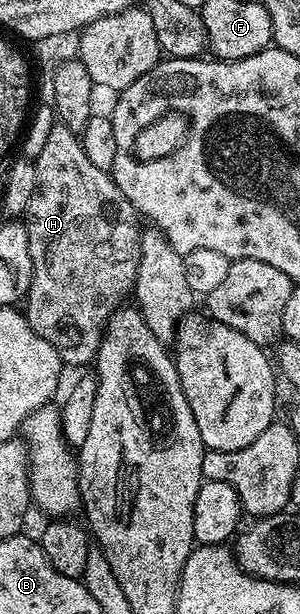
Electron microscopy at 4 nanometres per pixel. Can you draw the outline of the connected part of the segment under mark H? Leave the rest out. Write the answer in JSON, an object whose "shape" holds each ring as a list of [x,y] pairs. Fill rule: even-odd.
{"shape":[[[55,122],[52,133],[48,133],[48,138],[44,141],[44,149],[40,149],[37,159],[34,160],[34,168],[36,169],[36,193],[32,193],[32,201],[24,216],[28,233],[28,253],[32,253],[32,285],[24,300],[24,314],[28,325],[32,325],[32,329],[40,333],[40,337],[44,337],[44,341],[48,341],[52,349],[56,349],[56,353],[67,368],[82,367],[85,363],[95,362],[98,346],[102,343],[102,337],[106,333],[106,322],[114,316],[115,311],[123,306],[122,298],[125,295],[127,298],[133,292],[136,269],[140,269],[140,237],[144,227],[140,222],[138,212],[128,201],[128,197],[124,197],[124,193],[120,193],[120,189],[114,184],[111,172],[96,169],[96,165],[88,161],[88,153],[84,153],[80,135],[66,128],[62,122]]]}

